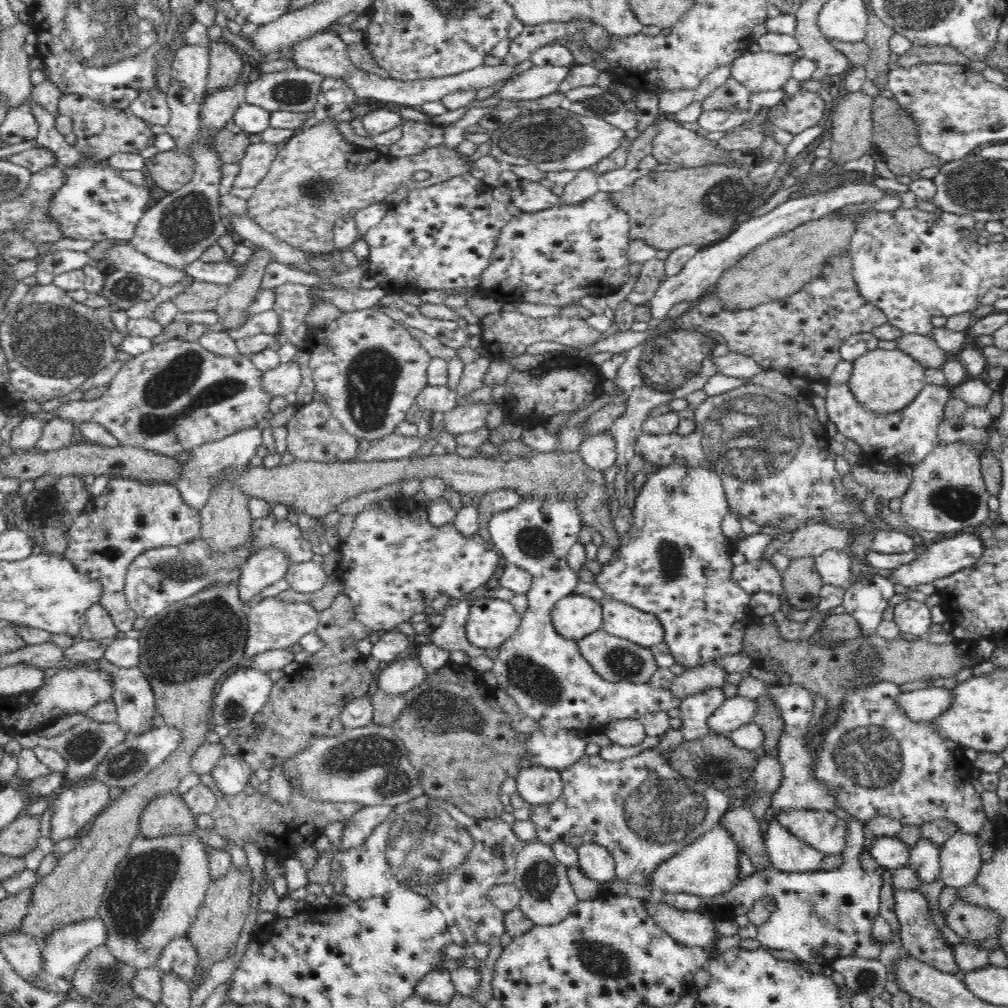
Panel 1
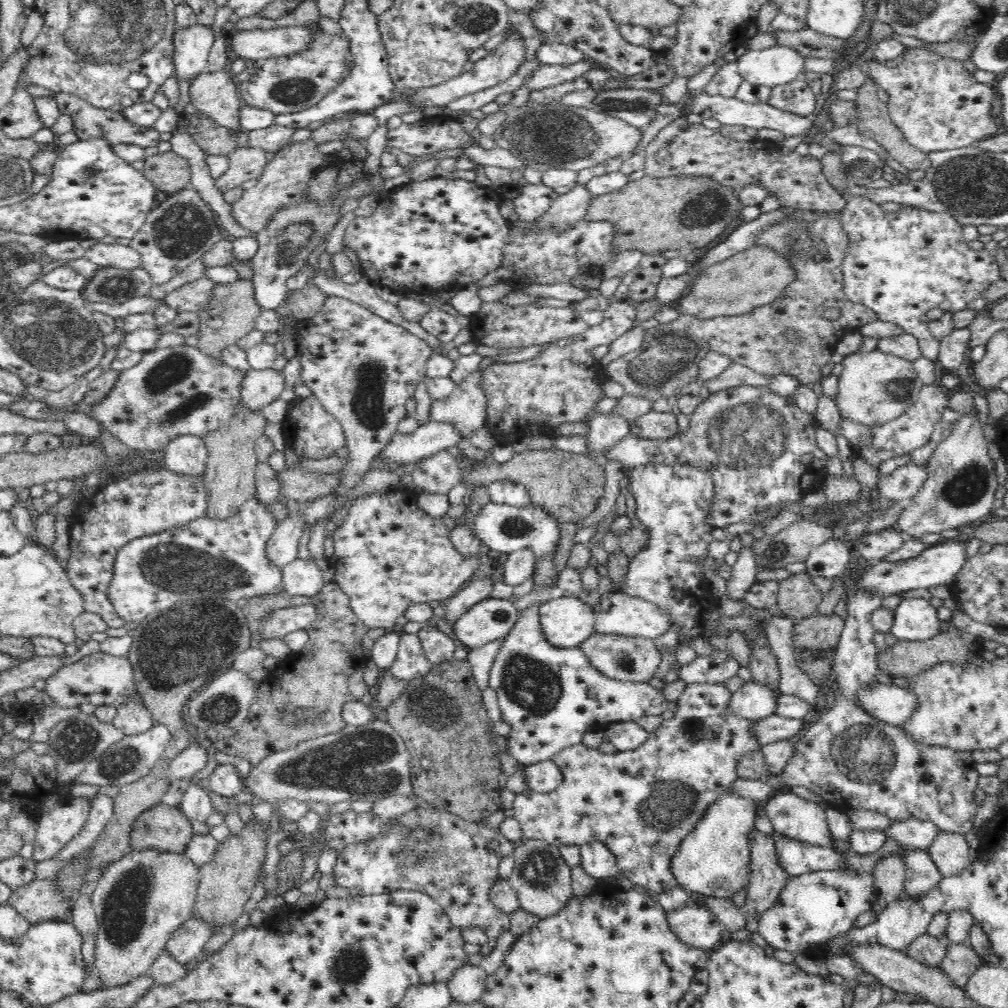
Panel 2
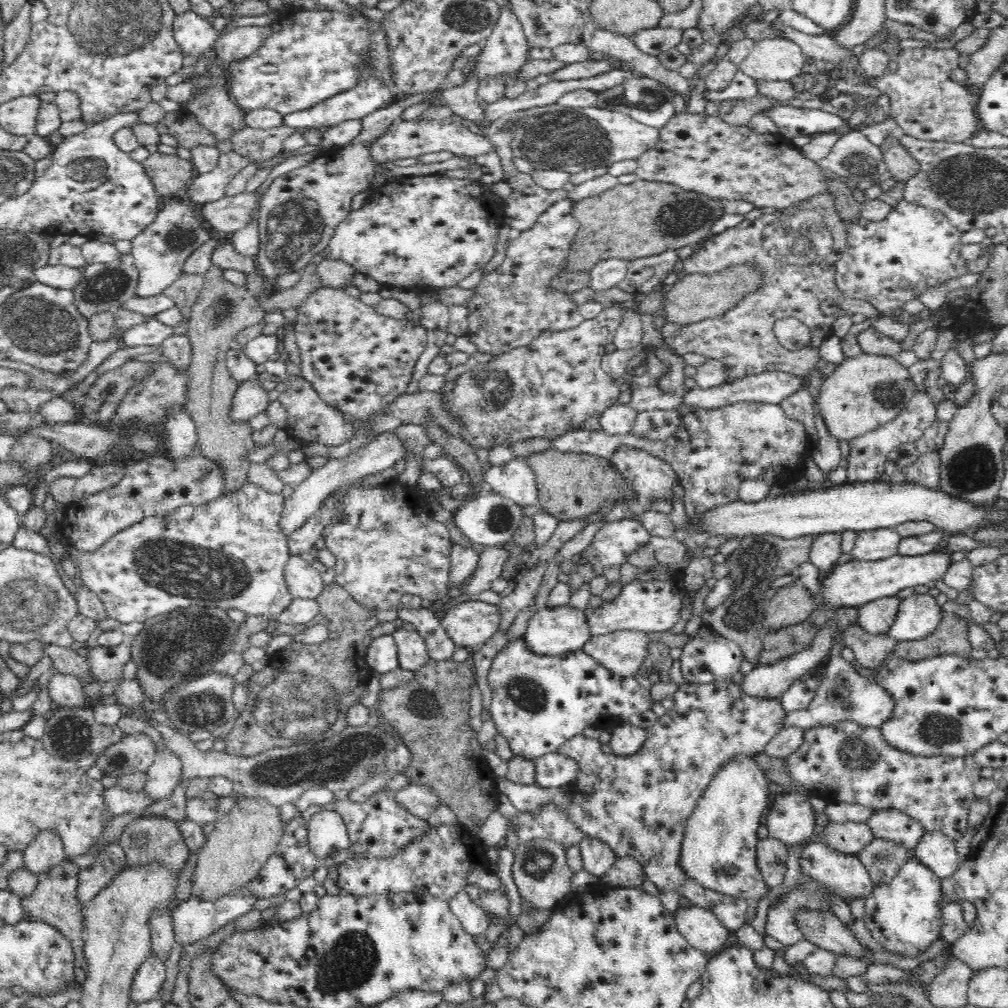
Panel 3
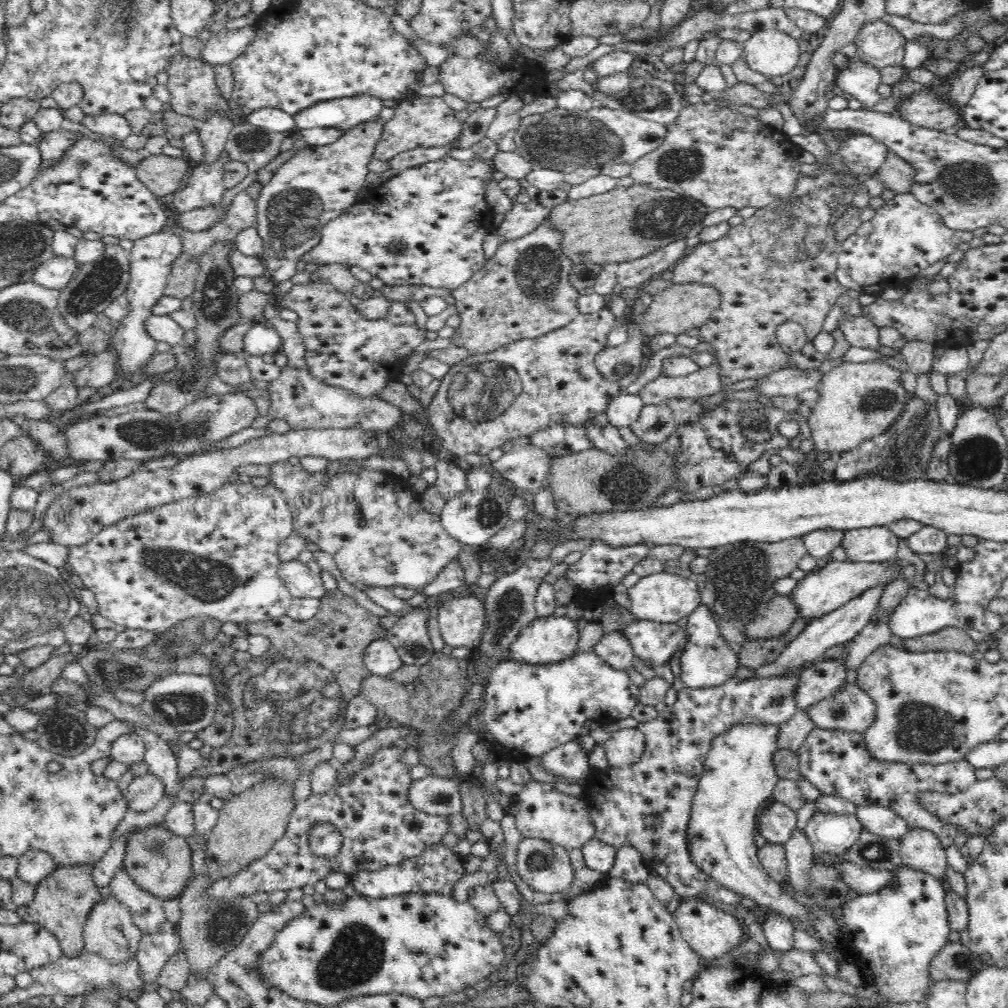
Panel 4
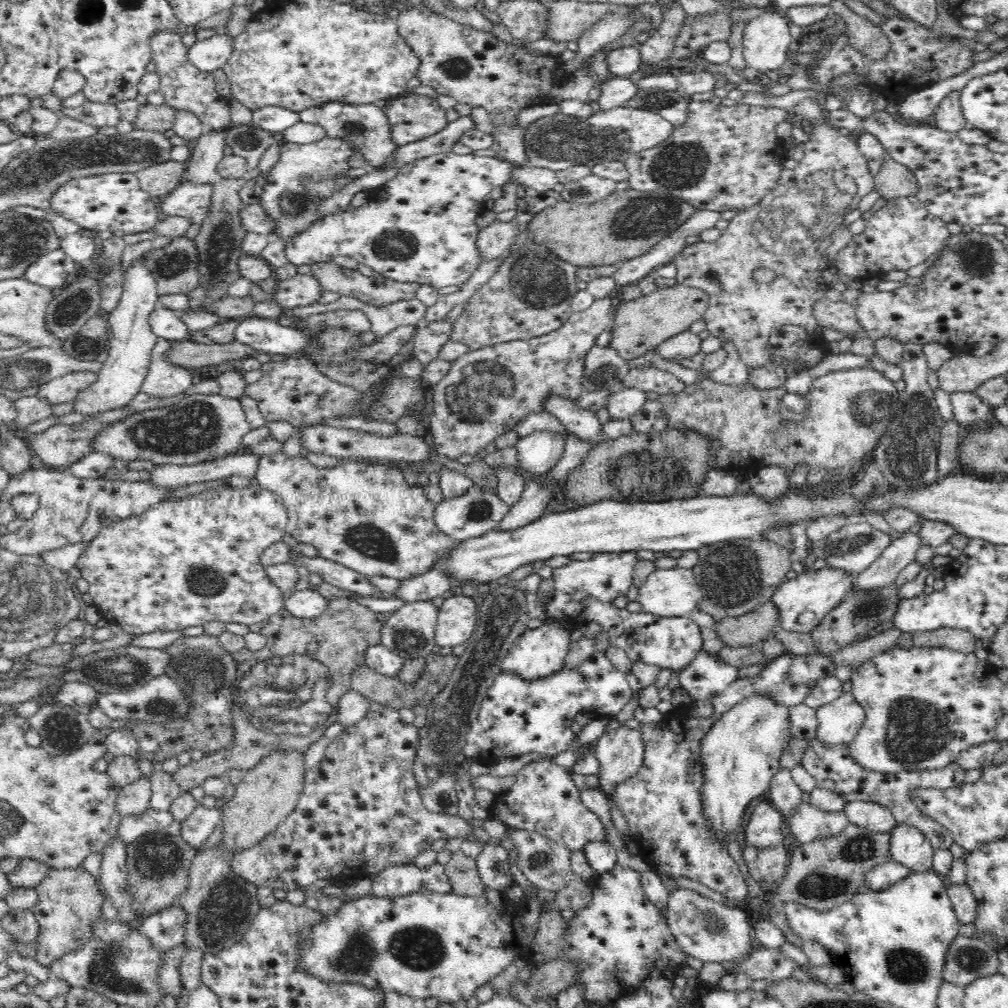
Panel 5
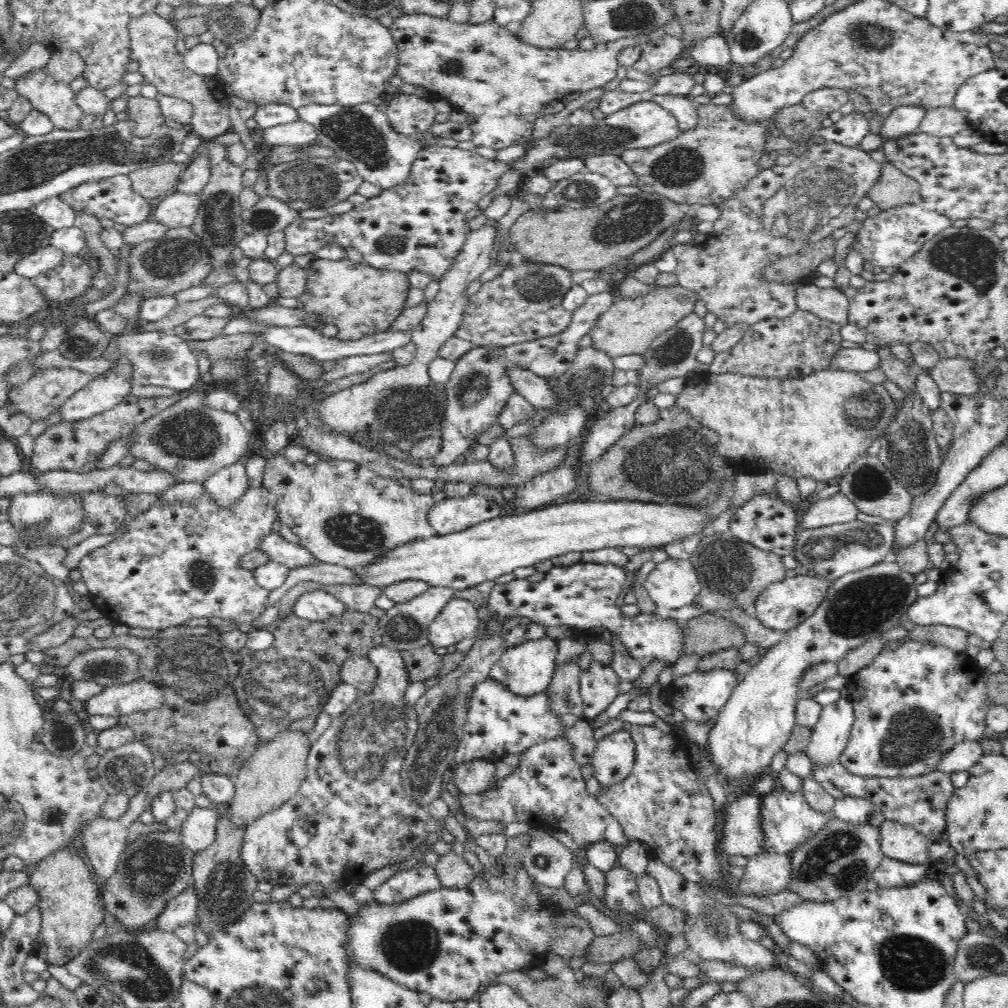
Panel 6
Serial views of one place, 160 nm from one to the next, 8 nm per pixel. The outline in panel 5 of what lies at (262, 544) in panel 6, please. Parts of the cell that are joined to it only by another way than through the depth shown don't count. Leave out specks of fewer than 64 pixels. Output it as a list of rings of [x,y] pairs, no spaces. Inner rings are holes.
[[[289,548],[289,562],[296,568],[304,566],[310,573],[319,574],[327,583],[340,588],[354,591],[360,596],[375,596],[378,590],[365,580],[366,575],[360,574],[343,564],[326,560],[325,558],[305,556],[302,552]]]

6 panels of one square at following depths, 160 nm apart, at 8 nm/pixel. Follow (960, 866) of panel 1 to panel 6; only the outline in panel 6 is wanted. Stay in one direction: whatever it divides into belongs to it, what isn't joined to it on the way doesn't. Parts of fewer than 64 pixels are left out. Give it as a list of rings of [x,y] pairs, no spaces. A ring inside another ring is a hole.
[[[884,820],[878,827],[885,857],[909,863],[930,863],[929,839],[914,826]]]

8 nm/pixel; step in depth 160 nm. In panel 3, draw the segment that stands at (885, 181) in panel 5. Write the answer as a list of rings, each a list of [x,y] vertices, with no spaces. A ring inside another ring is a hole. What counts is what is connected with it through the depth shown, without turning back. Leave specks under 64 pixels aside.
[[[888,136],[880,147],[884,153],[888,172],[894,180],[906,183],[917,173],[919,162],[905,152],[894,136]]]

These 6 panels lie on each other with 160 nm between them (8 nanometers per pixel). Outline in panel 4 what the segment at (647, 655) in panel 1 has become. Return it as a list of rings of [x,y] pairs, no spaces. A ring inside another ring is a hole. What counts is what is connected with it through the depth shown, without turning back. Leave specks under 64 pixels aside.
[[[619,632],[603,636],[594,646],[593,651],[618,670],[624,669],[626,671],[626,668],[632,667],[632,660],[634,660],[632,647]]]

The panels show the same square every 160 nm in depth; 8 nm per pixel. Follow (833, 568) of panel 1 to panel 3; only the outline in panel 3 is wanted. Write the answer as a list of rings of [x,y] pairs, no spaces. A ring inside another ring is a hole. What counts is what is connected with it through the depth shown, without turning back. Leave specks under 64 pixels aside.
[[[840,532],[815,535],[809,552],[809,561],[814,563],[818,570],[832,570],[842,554],[842,541]]]

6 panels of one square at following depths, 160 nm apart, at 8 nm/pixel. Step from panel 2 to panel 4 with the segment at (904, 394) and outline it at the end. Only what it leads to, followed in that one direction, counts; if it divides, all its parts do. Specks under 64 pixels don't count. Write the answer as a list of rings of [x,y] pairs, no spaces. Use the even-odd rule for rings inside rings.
[[[878,361],[845,363],[824,374],[816,388],[819,397],[808,419],[813,449],[829,457],[850,452],[862,442],[885,434],[905,407],[908,393],[901,383],[901,374]]]

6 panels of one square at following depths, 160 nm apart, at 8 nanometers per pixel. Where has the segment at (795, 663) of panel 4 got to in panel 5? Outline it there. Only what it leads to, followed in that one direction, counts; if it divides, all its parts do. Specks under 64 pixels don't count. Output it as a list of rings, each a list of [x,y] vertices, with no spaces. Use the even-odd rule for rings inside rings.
[[[918,515],[918,520],[908,530],[890,541],[883,553],[856,577],[856,589],[873,589],[895,582],[902,569],[916,560],[916,552],[922,546],[920,530],[924,520],[924,515]]]

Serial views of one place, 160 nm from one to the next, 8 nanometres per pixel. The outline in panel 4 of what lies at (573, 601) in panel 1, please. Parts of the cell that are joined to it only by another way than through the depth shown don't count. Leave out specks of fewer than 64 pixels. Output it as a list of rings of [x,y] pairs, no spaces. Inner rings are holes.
[[[550,615],[546,618],[536,618],[526,628],[520,631],[516,640],[509,648],[509,658],[523,664],[540,666],[560,662],[570,658],[577,652],[579,630],[576,621],[568,616]]]

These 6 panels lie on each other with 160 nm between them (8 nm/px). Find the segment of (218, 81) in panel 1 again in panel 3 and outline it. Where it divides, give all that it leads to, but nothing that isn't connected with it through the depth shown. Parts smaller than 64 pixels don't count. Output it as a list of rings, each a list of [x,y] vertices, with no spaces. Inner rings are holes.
[[[208,88],[206,92],[191,98],[188,109],[198,122],[215,136],[215,142],[228,140],[240,129],[245,111],[238,107],[227,93],[227,88]]]

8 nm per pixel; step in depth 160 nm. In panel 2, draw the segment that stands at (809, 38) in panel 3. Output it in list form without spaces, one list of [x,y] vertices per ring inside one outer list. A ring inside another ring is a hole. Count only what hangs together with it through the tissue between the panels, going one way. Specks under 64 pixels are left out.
[[[906,47],[903,54],[903,62],[895,67],[888,67],[868,59],[864,52],[858,54],[858,58],[851,62],[865,74],[867,80],[871,80],[872,84],[884,88],[888,92],[889,117],[912,146],[922,152],[959,149],[1001,132],[997,130],[996,121],[993,120],[995,115],[991,84],[976,81],[972,73],[964,67],[962,61],[950,58],[948,55],[940,55],[928,48]]]

